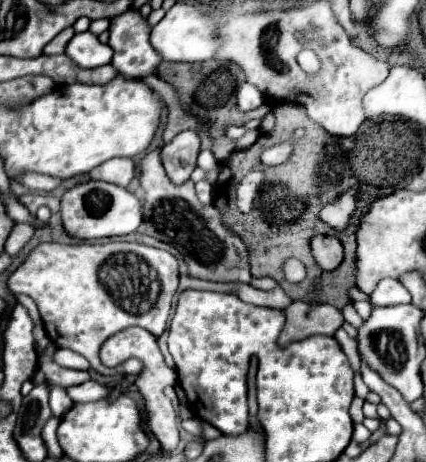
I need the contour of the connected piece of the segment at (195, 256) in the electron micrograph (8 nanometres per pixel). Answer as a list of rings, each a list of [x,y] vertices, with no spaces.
[[[158,149],[146,153],[138,163],[140,187],[144,189],[142,199],[142,227],[138,231],[164,241],[178,249],[190,269],[192,277],[208,279],[208,281],[242,281],[258,289],[274,289],[276,281],[272,277],[252,277],[248,265],[246,245],[232,231],[224,229],[222,217],[214,207],[202,207],[196,197],[195,184],[188,180],[182,185],[170,183],[162,163]]]

